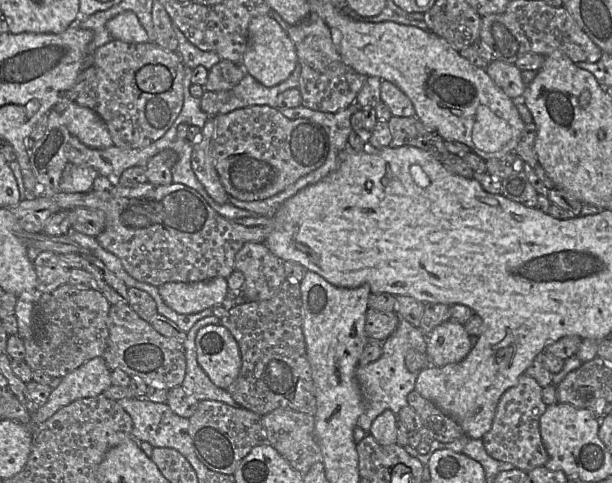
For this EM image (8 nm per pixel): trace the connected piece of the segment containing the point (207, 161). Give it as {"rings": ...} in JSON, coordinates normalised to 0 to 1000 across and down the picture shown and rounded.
{"rings":[[[342,244],[330,275],[319,290],[312,321],[314,352],[324,375],[333,385],[342,406],[355,420],[374,420],[374,402],[368,395],[351,348],[346,323],[348,244]]]}

